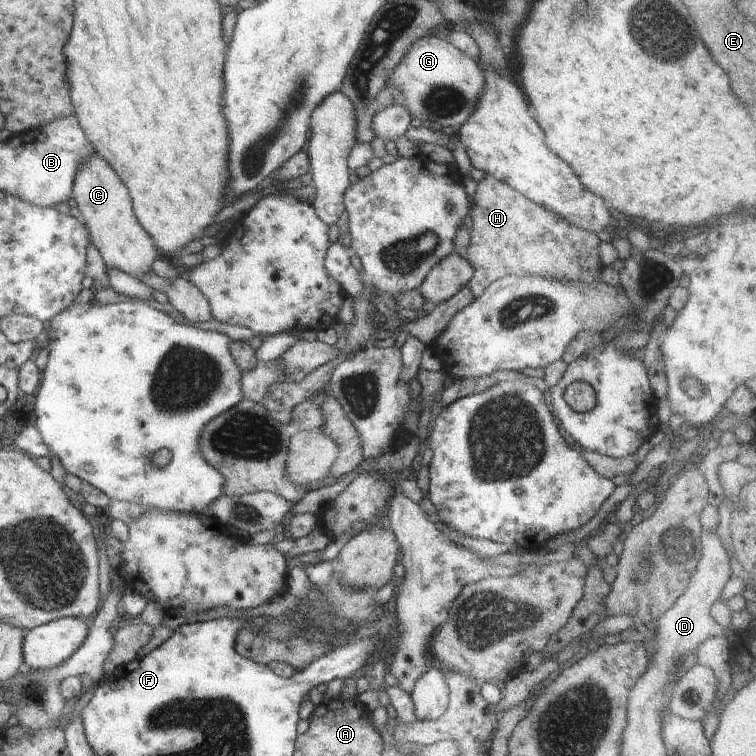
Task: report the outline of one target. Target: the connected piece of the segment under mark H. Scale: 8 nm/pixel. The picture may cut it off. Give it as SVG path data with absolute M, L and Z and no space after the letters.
M486 175L478 181L469 215L473 224L469 232L470 242L466 260L473 268L473 275L467 286L470 287L474 298L482 296L489 284L506 275L518 277L520 274L538 274L550 278L566 278L566 281L582 281L587 285L593 284L594 281L602 281L600 272L604 269L604 265L598 253L601 241L594 233L554 216L552 212L542 208L542 205L532 202L497 178Z

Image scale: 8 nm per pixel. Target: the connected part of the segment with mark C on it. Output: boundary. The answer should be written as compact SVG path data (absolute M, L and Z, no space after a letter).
M96 150L78 169L74 177L72 197L76 200L75 213L89 232L91 241L100 252L106 266L118 268L143 282L151 270L159 249L152 237L142 228L133 211L133 202L123 180L110 163Z

